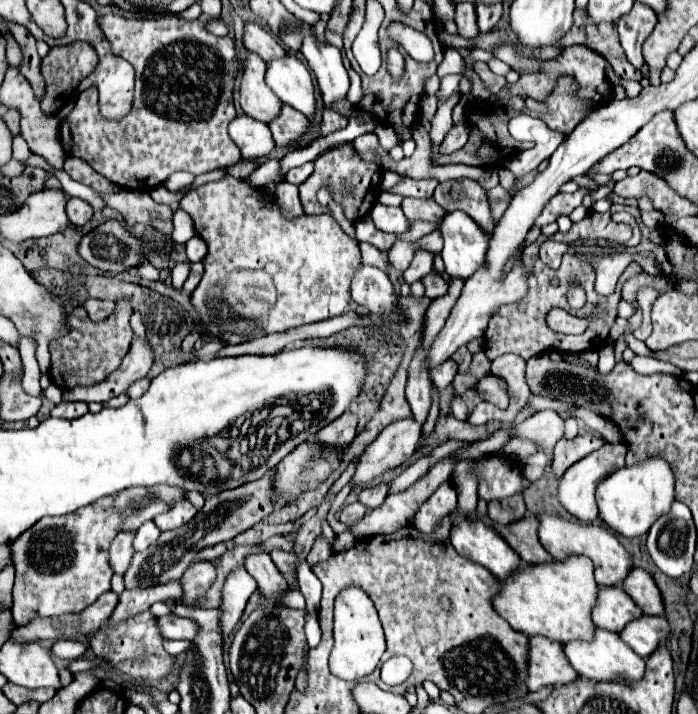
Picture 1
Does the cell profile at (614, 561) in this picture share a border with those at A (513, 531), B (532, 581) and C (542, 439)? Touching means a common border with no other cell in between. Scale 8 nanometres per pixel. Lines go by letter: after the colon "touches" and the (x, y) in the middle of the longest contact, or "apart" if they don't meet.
A: touches (540, 540)
B: touches (587, 558)
C: apart

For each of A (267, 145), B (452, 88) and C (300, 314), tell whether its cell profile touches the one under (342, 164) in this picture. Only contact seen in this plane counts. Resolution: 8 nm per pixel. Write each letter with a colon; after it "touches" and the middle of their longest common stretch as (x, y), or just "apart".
A: apart
B: apart
C: touches (316, 214)

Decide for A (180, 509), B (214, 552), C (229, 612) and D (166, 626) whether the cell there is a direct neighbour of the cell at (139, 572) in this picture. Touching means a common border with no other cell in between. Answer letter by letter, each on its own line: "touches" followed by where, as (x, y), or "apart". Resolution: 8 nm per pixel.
A: touches (181, 526)
B: touches (207, 547)
C: apart
D: apart

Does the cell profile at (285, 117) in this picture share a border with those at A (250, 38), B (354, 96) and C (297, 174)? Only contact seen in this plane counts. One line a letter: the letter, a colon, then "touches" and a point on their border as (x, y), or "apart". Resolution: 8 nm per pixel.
A: apart
B: apart
C: apart

